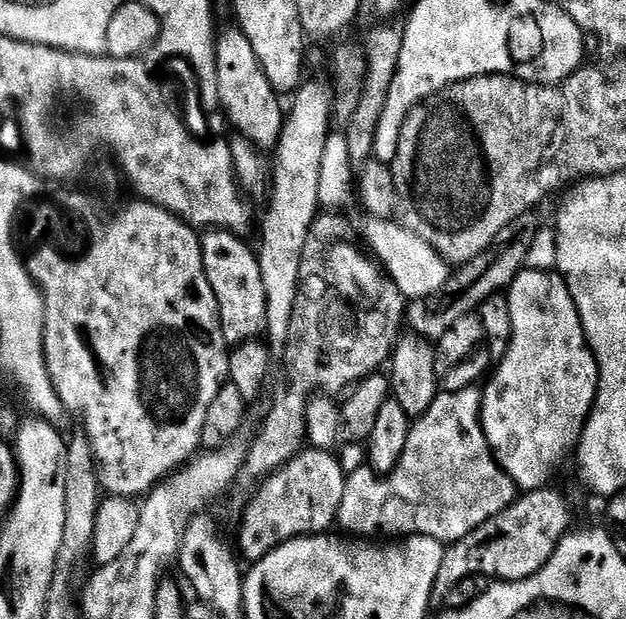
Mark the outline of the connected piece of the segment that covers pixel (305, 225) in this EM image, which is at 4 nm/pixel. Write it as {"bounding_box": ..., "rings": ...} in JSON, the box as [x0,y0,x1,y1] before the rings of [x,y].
{"bounding_box":[256,82,332,349],"rings":[[[303,82],[293,99],[294,104],[291,107],[289,104],[285,112],[282,132],[276,144],[278,164],[274,171],[272,167],[274,188],[270,191],[270,208],[266,211],[262,227],[262,248],[256,251],[266,294],[265,334],[270,335],[268,343],[274,349],[284,348],[288,341],[292,309],[298,292],[300,257],[310,226],[320,214],[320,165],[324,161],[324,145],[332,133],[332,91],[327,84],[325,87],[322,83]]]}

